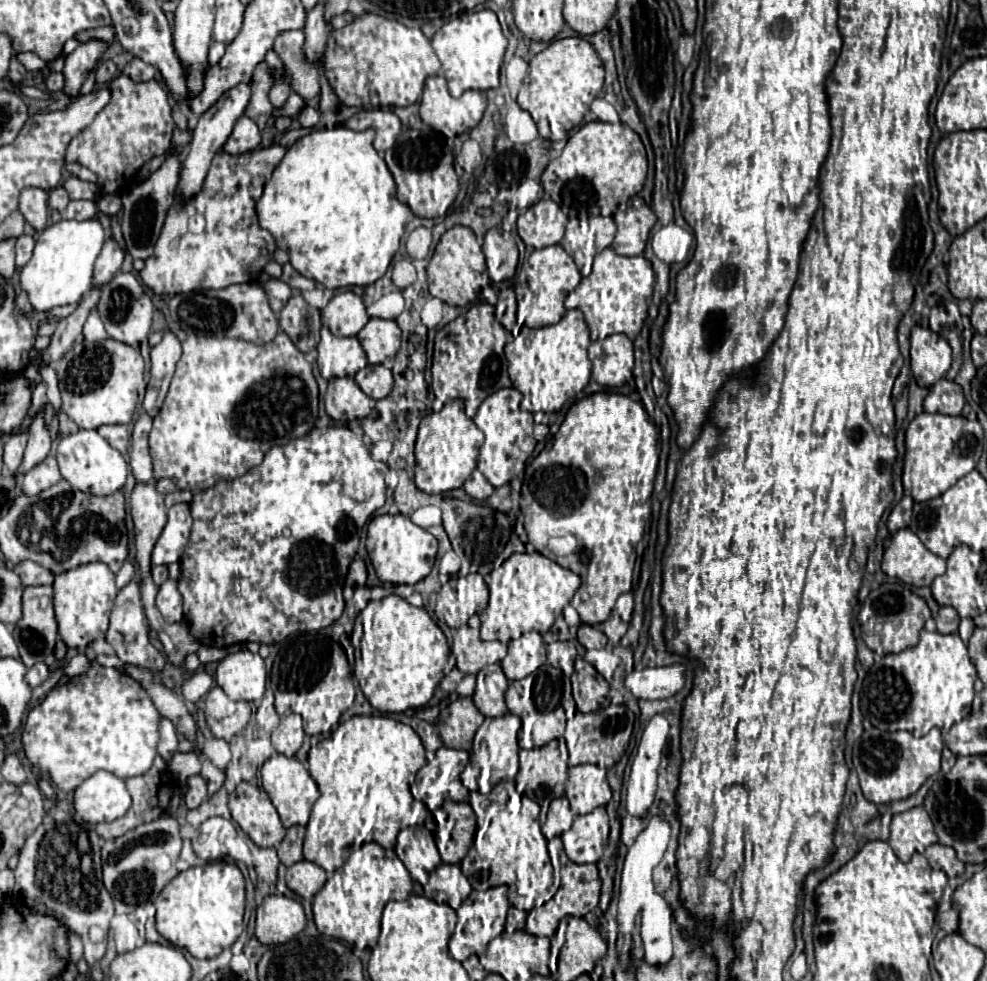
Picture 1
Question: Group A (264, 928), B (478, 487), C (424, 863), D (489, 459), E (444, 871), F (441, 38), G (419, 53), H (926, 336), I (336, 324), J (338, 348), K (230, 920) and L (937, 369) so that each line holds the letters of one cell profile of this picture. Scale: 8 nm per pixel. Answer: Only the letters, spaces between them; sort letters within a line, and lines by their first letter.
A
B
C
D
E
F
G
H L
I
J
K

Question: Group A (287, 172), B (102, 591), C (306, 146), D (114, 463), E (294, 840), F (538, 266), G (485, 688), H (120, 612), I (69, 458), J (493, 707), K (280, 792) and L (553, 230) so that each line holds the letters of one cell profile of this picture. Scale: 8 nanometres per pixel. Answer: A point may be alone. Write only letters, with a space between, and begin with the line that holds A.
A C
B
D I
E
F
G J
H
K
L

